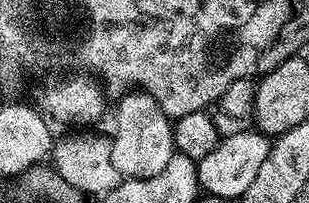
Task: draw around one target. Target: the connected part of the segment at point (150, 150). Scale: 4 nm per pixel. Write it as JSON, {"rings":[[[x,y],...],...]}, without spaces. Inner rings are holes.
{"rings":[[[143,92],[131,93],[119,102],[116,110],[109,109],[101,117],[98,130],[111,140],[111,159],[116,170],[120,171],[125,179],[146,180],[148,177],[155,177],[156,174],[160,174],[175,153],[173,123],[159,106],[158,100]]]}

